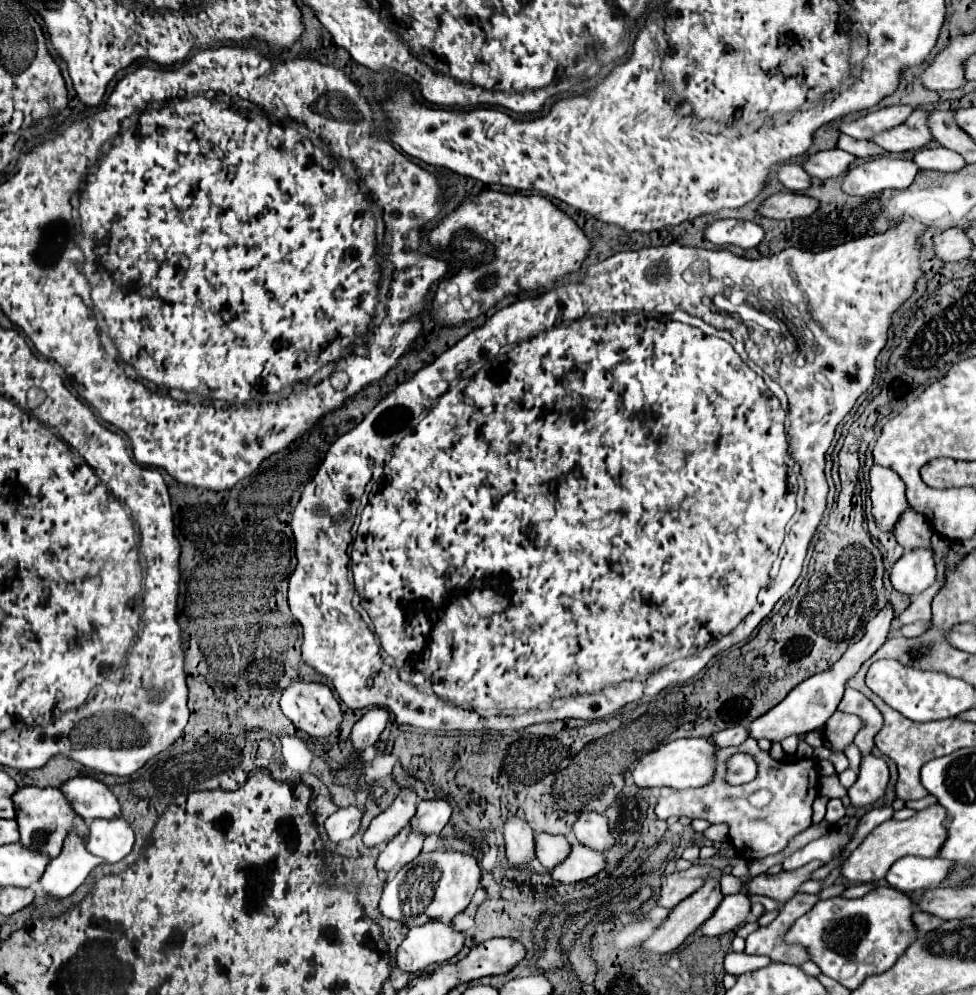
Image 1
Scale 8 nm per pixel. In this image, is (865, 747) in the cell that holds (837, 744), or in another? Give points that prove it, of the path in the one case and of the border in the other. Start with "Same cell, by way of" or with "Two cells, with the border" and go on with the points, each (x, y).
Two cells, with the border (837, 711), (855, 714), (864, 721), (865, 726), (864, 728), (862, 728), (860, 736), (855, 737), (854, 743)

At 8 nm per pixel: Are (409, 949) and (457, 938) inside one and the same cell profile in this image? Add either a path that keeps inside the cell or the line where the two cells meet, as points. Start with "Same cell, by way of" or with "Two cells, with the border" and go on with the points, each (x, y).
Same cell, by way of (433, 943)

